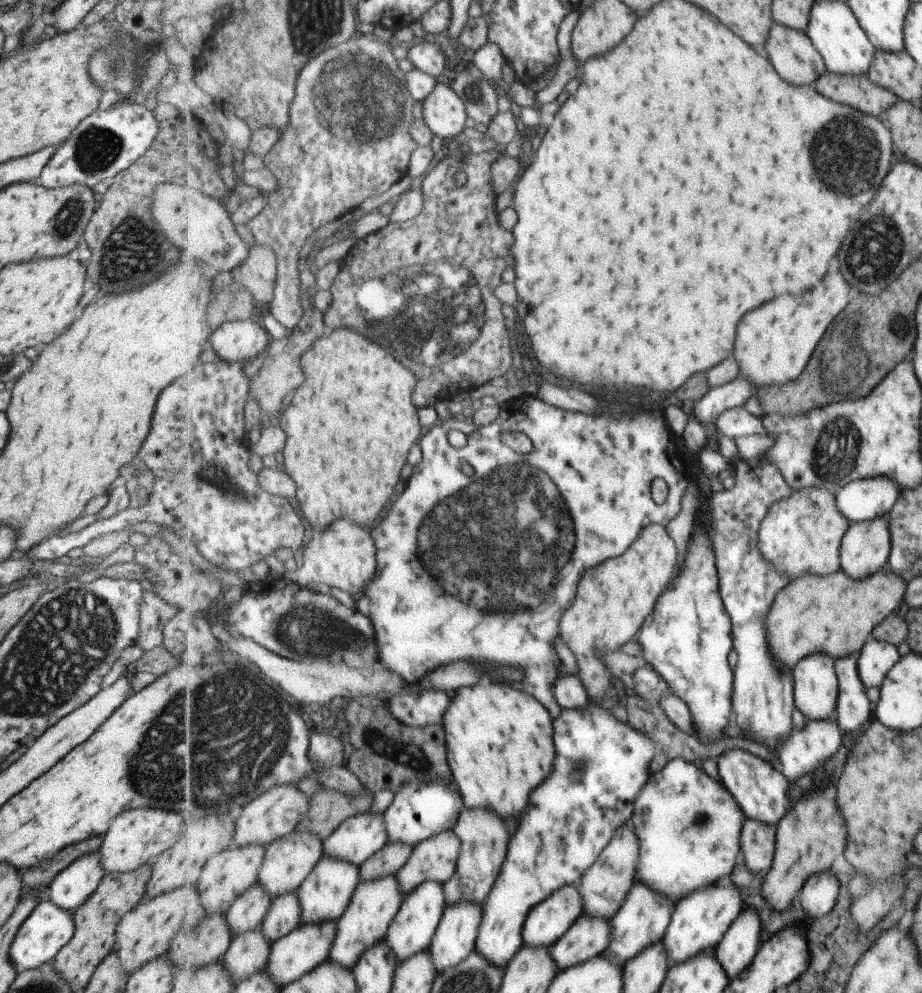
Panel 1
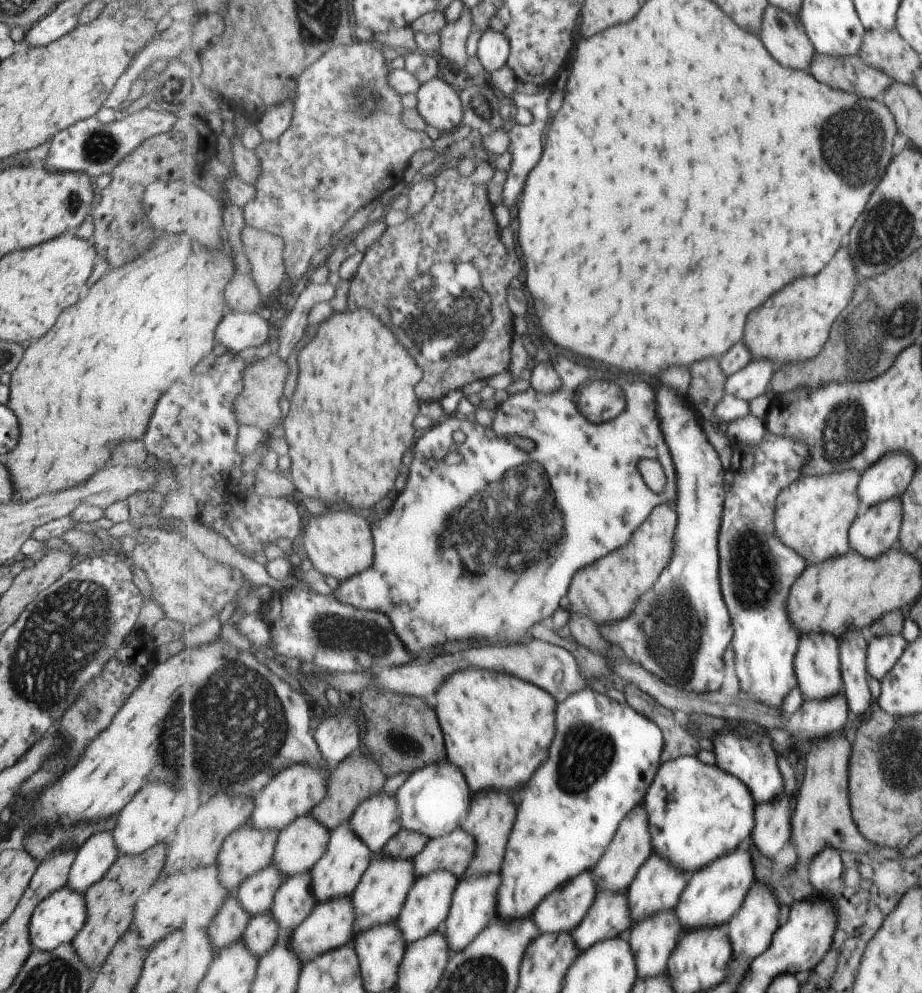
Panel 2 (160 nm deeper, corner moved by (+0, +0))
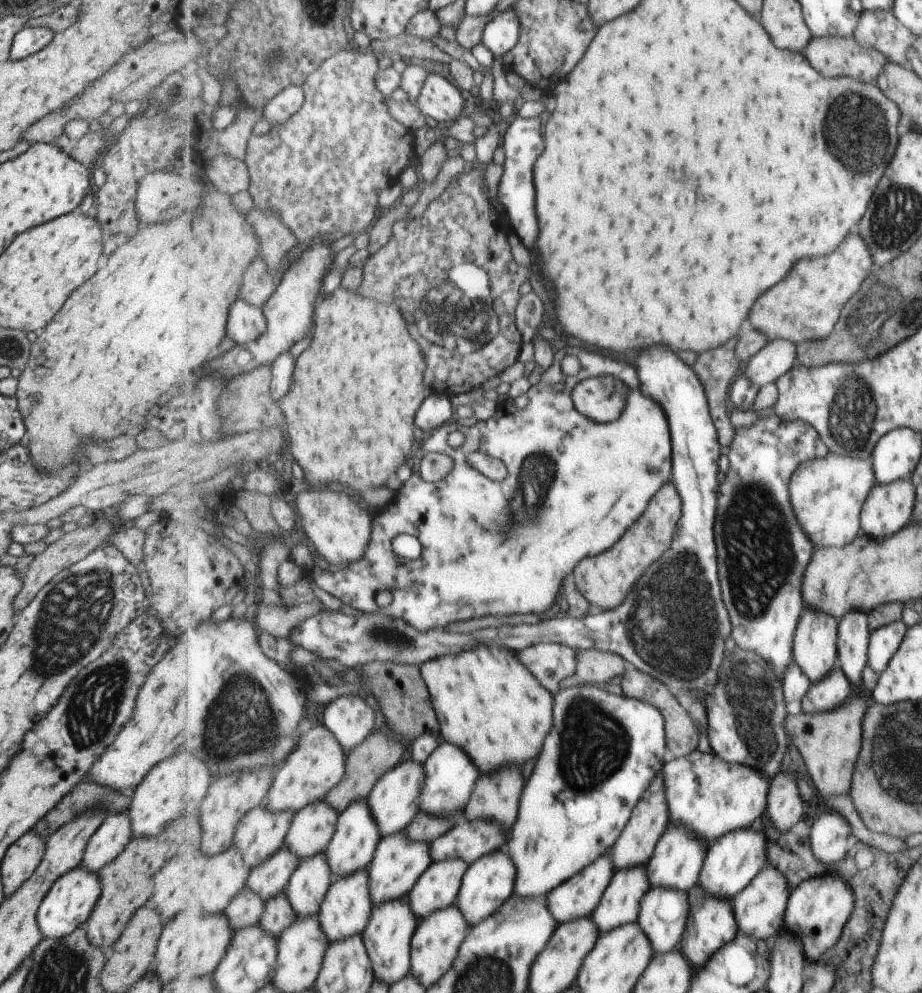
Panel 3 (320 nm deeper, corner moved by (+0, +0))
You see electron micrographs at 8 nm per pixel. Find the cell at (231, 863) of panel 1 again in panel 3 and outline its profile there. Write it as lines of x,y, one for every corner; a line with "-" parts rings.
263,804
249,811
241,820
234,838
234,846
242,852
244,861
252,870
285,846
286,836
296,814
297,812
292,810
272,811
267,804

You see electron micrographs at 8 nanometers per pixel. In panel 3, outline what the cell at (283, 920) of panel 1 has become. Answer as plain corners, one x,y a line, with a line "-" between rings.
325,854
303,859
285,890
299,917
318,914
335,878

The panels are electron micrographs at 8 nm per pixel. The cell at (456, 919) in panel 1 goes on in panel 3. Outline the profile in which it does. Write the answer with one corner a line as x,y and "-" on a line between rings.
506,848
485,855
470,866
463,879
462,890
456,902
470,922
470,928
499,910
504,902
515,894
517,873
517,867

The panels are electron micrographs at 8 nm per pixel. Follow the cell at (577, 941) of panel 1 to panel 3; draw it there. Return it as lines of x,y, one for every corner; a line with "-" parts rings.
647,865
617,870
599,906
591,916
598,924
601,934
638,922
642,900
651,888

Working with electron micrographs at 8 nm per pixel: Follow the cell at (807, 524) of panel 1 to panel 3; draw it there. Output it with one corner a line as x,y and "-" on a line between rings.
830,452
821,459
801,464
790,484
792,503
802,527
811,537
815,549
845,546
861,532
860,516
866,496
875,485
871,458

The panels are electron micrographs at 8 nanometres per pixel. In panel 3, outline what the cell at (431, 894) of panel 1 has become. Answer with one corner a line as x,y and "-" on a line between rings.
460,858
433,862
407,895
419,923
433,912
456,904
469,868
470,864

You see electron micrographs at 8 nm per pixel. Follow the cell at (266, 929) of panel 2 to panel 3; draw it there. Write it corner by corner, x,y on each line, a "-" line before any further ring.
283,892
266,902
260,924
268,933
279,940
283,931
287,930
298,917
289,897

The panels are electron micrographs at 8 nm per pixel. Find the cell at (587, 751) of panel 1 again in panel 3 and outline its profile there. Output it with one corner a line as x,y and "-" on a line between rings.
589,683
555,694
554,727
547,735
535,772
524,788
518,819
506,848
518,870
515,895
548,895
600,856
610,853
630,822
637,803
664,769
667,749
665,718
661,710
648,701
613,694

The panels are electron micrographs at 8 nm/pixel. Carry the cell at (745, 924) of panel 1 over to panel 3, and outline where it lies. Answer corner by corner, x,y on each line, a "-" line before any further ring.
767,865
749,887
733,898
733,905
740,931
759,940
773,941
785,928
786,910
790,904
790,884
787,877
775,865

